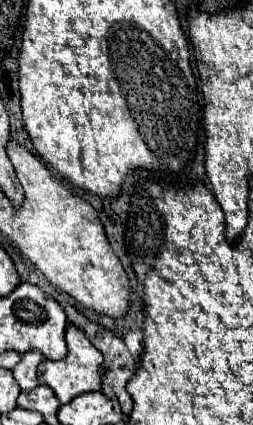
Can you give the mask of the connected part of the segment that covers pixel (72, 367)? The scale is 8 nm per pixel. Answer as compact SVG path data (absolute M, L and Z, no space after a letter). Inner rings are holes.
M72 324L66 328L66 344L68 344L68 354L66 354L64 360L58 360L58 362L44 360L38 366L38 382L44 384L44 386L50 386L54 390L56 398L60 400L60 404L68 404L76 396L86 394L90 390L100 390L102 376L104 376L100 350L96 350L90 344L90 340L86 338L86 334L80 328L76 328Z

